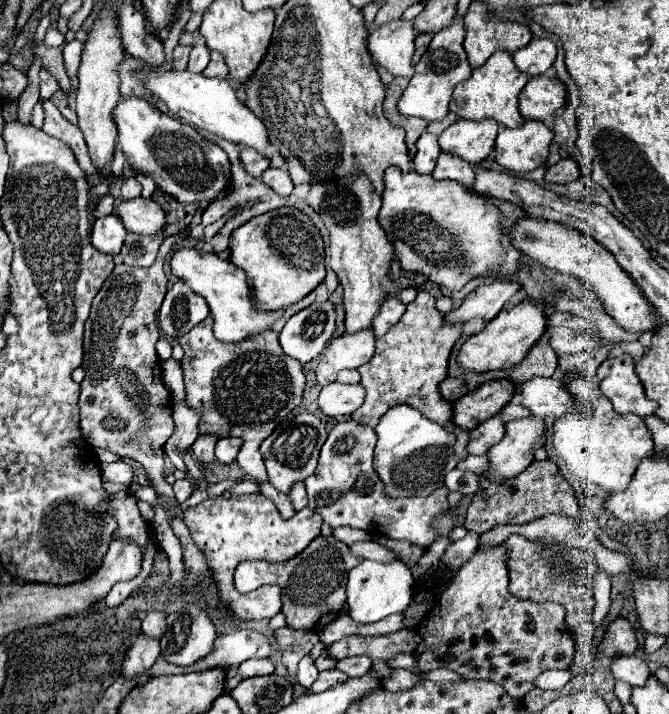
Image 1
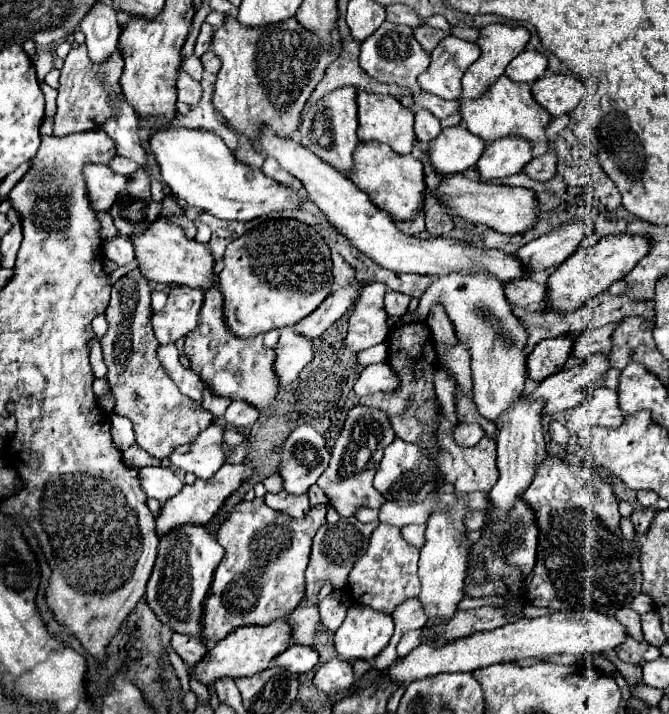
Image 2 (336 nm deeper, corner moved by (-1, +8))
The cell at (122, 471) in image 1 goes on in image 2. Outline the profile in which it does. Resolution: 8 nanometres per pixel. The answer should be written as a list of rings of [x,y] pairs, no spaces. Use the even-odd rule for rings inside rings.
[[[156,466],[156,468],[138,468],[140,476],[140,486],[144,492],[160,502],[166,502],[174,494],[182,490],[182,480],[174,474],[172,468],[166,466]]]

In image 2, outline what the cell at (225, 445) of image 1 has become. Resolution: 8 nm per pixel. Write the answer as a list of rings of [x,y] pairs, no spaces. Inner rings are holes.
[[[232,402],[228,408],[226,408],[226,414],[224,414],[224,420],[228,426],[232,428],[238,428],[238,430],[248,430],[256,420],[258,420],[258,410],[252,408],[250,404],[246,402]]]

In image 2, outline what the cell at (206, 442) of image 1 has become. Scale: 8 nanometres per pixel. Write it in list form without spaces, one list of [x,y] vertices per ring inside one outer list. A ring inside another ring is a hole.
[[[204,392],[204,400],[202,400],[202,408],[208,410],[210,414],[214,414],[214,418],[222,418],[224,410],[228,408],[228,400],[220,398],[220,396],[212,396],[212,392]]]

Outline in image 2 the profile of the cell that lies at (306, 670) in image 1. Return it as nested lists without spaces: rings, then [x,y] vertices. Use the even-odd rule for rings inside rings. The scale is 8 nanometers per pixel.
[[[334,590],[332,594],[328,594],[320,604],[320,620],[322,620],[322,630],[328,632],[330,636],[334,636],[334,632],[338,630],[338,626],[342,624],[342,620],[346,618],[346,606],[342,606],[336,598],[336,592]]]

